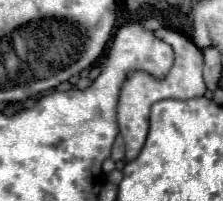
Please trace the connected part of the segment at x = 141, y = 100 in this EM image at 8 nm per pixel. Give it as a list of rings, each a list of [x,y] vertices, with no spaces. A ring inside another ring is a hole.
[[[158,29],[156,35],[160,39],[164,39],[166,43],[170,43],[176,51],[176,63],[170,69],[170,73],[164,79],[154,79],[152,75],[144,73],[144,71],[134,71],[122,85],[120,97],[118,97],[118,127],[120,127],[120,135],[124,137],[124,145],[126,145],[126,161],[132,161],[138,157],[146,135],[148,135],[148,115],[150,115],[150,107],[156,101],[162,99],[192,99],[192,97],[202,97],[206,93],[206,85],[202,79],[202,53],[200,49],[184,35],[170,31],[170,29]]]

